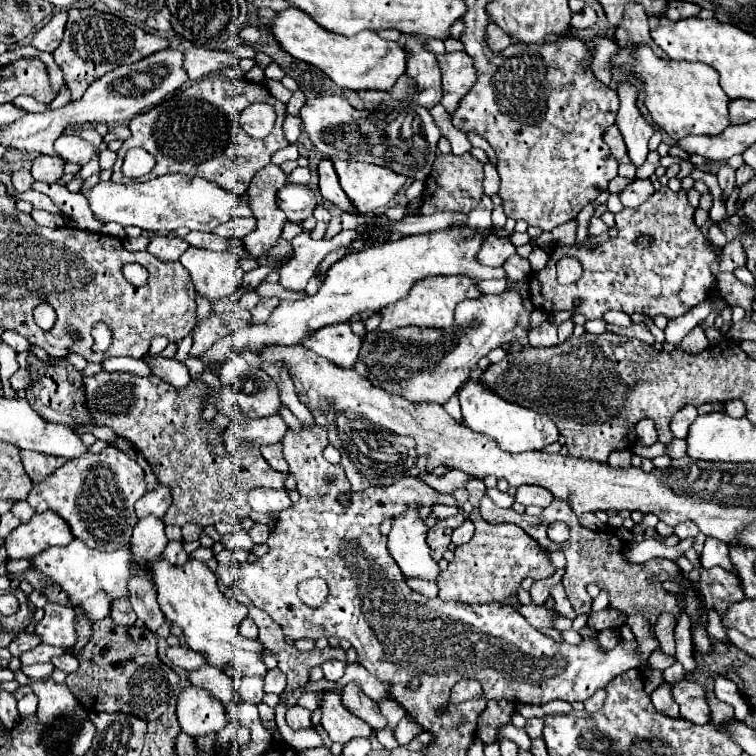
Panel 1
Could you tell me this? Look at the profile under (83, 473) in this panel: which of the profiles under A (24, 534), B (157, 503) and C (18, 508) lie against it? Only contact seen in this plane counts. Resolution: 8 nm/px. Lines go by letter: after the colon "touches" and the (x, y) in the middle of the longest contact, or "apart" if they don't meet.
A: touches (60, 517)
B: touches (134, 504)
C: touches (30, 506)

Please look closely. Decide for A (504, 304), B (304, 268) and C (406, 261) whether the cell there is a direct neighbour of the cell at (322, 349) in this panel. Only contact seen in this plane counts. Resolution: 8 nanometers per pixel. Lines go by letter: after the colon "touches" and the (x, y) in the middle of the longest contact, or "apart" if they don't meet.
A: touches (358, 352)
B: apart
C: touches (322, 327)

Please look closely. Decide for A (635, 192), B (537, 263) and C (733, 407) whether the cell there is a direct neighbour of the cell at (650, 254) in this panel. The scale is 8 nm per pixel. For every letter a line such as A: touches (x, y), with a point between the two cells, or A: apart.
A: touches (641, 203)
B: touches (544, 266)
C: apart

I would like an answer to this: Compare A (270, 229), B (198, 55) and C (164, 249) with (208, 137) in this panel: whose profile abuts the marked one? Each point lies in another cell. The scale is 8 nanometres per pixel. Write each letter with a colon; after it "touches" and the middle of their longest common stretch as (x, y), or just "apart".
A: touches (253, 177)
B: touches (207, 75)
C: apart

